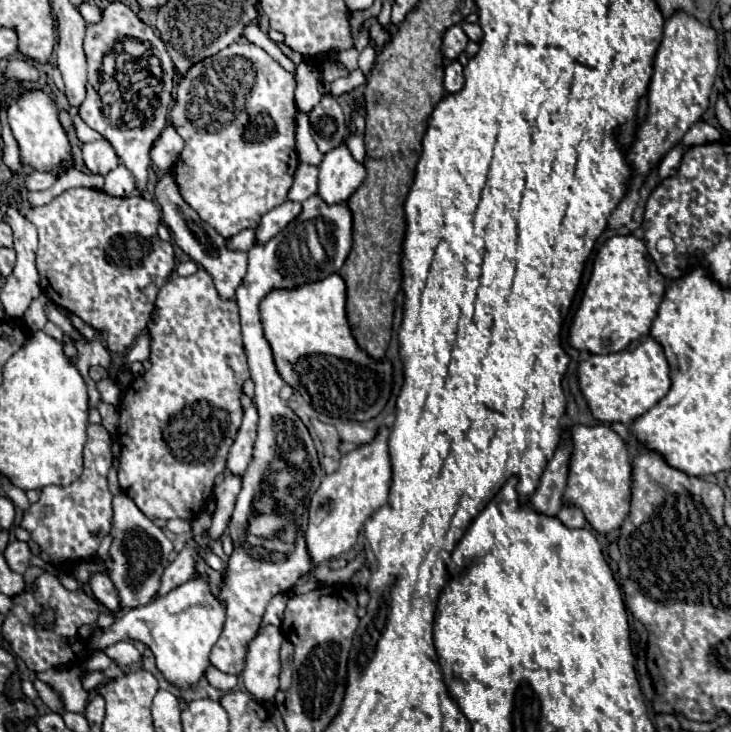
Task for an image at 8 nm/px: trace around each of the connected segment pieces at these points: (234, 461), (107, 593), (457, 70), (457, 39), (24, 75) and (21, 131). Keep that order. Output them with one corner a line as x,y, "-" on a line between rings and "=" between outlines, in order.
251,405
245,411
239,433
229,449
229,455
227,455
227,471
231,475
241,477
247,471
247,465
251,461
251,453
253,453
255,435
257,435
257,409
255,409
255,405
=
101,571
93,573
91,579
89,579
89,587
91,587
95,599
99,603
103,603
109,611
115,611
119,607
119,597
115,593
115,587
105,573
101,573
=
453,61
447,69
445,69
445,79
443,79
443,87
447,93
457,93
463,87
463,67
459,61
=
453,25
451,29
447,29
443,37
443,55
449,59
455,59
465,51
467,43
469,43
469,37
461,29
461,25
=
13,59
7,63
7,71
5,71
7,79
17,79
17,81
35,81
39,77
37,69
21,59
=
29,89
21,91
11,103
9,103
9,125
11,131
19,143
21,159
25,165
31,165
37,171
47,171
55,167
61,159
71,157
71,147
67,141
67,135
59,123
59,109
55,99
41,91
41,89

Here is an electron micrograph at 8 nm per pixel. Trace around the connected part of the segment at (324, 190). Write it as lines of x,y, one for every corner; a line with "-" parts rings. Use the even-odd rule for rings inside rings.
345,145
329,151
319,165
317,195
327,205
347,203
353,191
363,183
365,167
357,163

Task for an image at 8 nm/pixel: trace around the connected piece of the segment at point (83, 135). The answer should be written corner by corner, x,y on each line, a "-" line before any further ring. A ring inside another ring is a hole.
79,115
73,117
73,127
75,127
75,133
79,137
81,143
87,143
87,141
95,141
95,139
101,139
101,135
97,131
93,131

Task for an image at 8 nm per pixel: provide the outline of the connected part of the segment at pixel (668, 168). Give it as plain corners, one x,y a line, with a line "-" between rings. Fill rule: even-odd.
677,145
677,147
673,147
673,149
663,157
663,161
659,163
659,177
661,177
661,179
673,177
673,175
677,173
677,169
679,169
679,161
681,161
681,157
683,157
685,151
687,151
685,147

